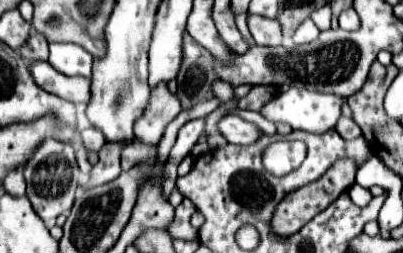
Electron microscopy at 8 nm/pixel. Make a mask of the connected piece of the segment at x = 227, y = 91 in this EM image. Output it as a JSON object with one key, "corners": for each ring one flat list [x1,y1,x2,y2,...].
{"corners":[[215,80,212,83,212,90,214,90,214,95,218,96,222,103,226,103,235,98,232,86,221,80]]}

